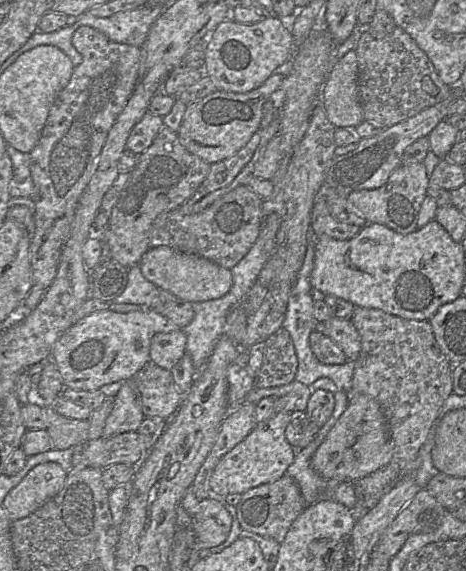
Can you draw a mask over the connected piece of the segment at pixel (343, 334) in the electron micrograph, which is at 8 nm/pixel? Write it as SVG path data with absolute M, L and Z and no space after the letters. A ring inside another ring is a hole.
M332 316L325 321L317 322L315 329L336 342L347 360L356 360L361 351L360 336L350 319Z

